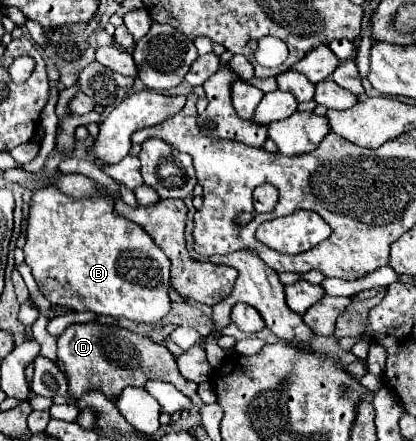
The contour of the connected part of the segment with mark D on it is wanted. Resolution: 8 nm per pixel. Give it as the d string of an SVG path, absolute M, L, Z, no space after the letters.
M98 322L68 326L58 336L58 360L62 362L64 372L68 376L68 386L70 386L68 394L72 398L78 398L88 388L96 388L114 402L114 398L118 398L118 392L122 388L144 386L148 378L172 382L186 396L192 396L196 392L196 384L180 374L176 358L164 344L156 344L146 336L134 334L118 326L106 328Z

